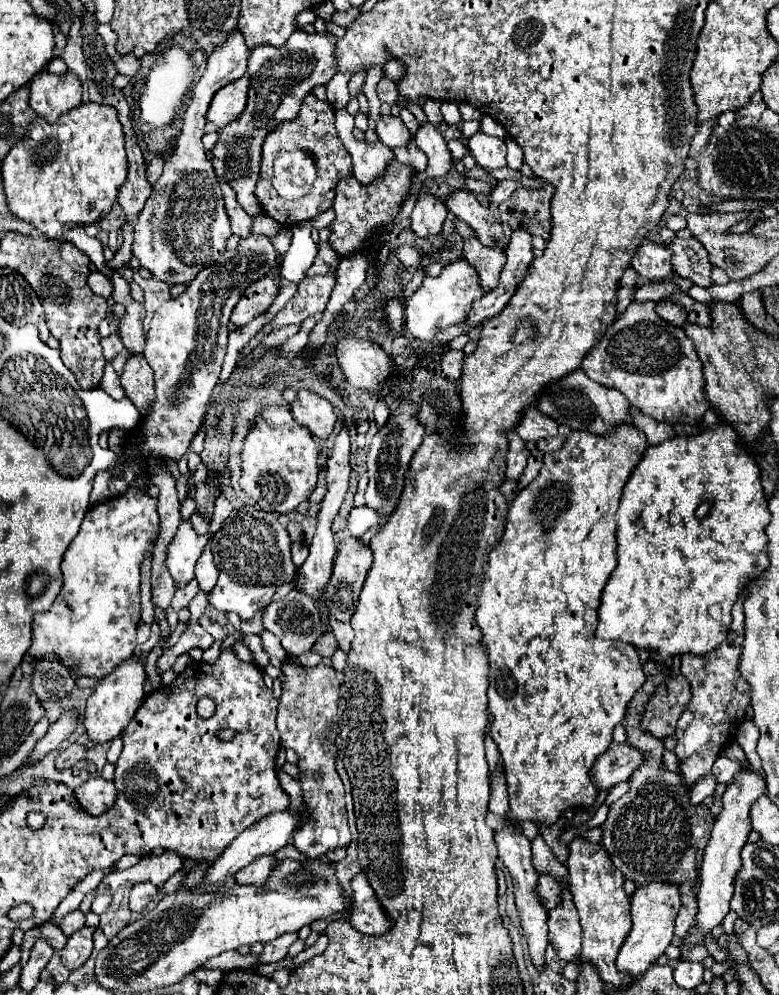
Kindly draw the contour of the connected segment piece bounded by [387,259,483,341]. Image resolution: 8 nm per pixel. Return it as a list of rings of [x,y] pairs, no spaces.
[[[467,259],[453,261],[443,267],[439,277],[425,277],[421,287],[415,291],[405,291],[403,297],[399,297],[405,305],[405,321],[401,329],[393,329],[391,321],[387,319],[387,325],[393,333],[401,333],[409,339],[419,339],[419,341],[433,341],[437,333],[445,331],[451,325],[463,323],[467,319],[467,313],[471,311],[473,301],[483,297],[483,289],[479,287],[479,279],[475,275],[475,269],[467,263]]]

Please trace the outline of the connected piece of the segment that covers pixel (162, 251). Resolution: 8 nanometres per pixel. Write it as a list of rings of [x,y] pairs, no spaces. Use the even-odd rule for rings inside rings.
[[[237,29],[227,33],[225,41],[209,55],[207,71],[195,85],[193,101],[183,115],[183,127],[177,137],[175,151],[165,157],[165,171],[151,187],[151,195],[139,215],[139,223],[135,225],[133,255],[139,259],[141,267],[155,275],[155,279],[169,285],[191,283],[201,269],[213,265],[223,255],[225,241],[231,237],[219,181],[211,161],[207,159],[201,137],[205,127],[205,111],[215,91],[243,77],[247,59],[249,49]]]

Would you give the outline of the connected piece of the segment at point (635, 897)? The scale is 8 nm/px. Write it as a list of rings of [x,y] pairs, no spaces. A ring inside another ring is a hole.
[[[649,883],[645,887],[637,887],[637,891],[631,895],[631,931],[615,961],[619,971],[631,975],[631,979],[637,979],[657,961],[657,957],[665,953],[665,947],[673,939],[673,925],[679,907],[679,889],[675,885]]]

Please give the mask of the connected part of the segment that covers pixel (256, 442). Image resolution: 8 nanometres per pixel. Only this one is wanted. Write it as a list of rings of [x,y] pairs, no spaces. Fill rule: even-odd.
[[[267,405],[249,425],[249,433],[241,449],[241,489],[267,511],[289,513],[305,501],[317,483],[319,473],[319,445],[313,441],[311,431],[297,425],[289,407]]]

